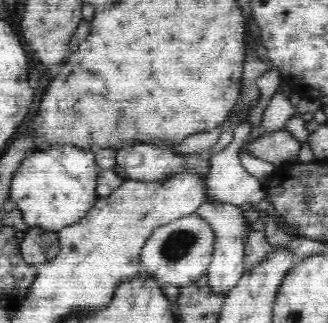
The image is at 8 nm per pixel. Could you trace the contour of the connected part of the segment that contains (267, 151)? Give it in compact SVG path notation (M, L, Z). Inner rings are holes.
M284 129L264 133L247 146L247 151L257 159L278 167L299 160L303 144Z

